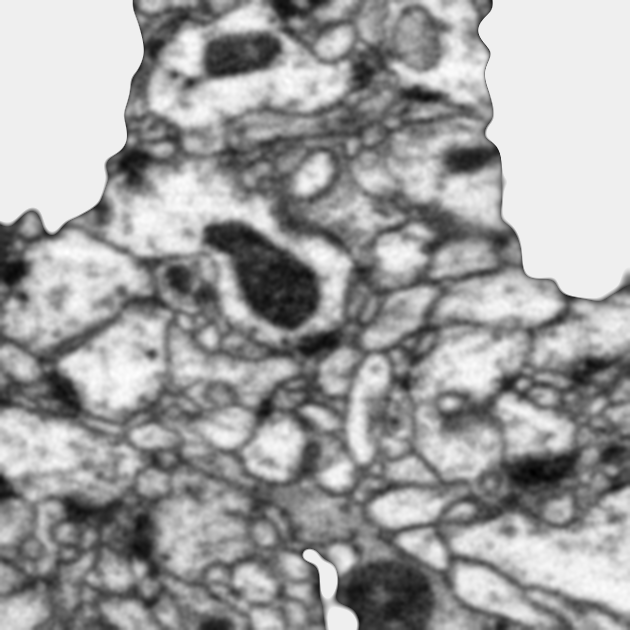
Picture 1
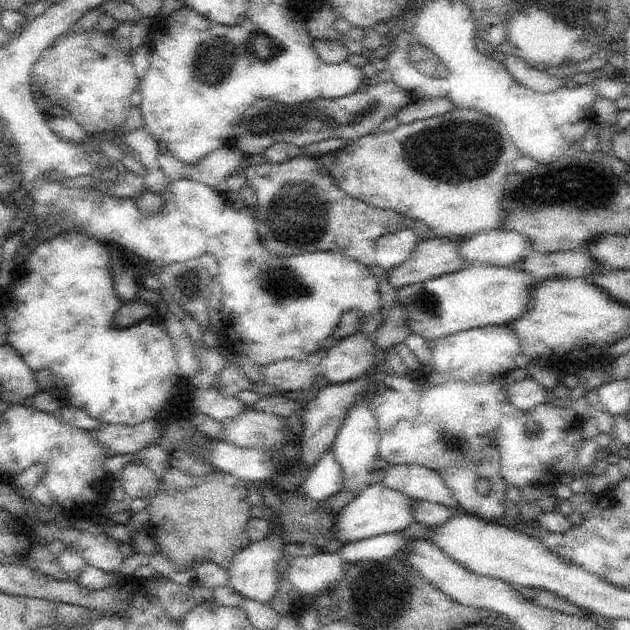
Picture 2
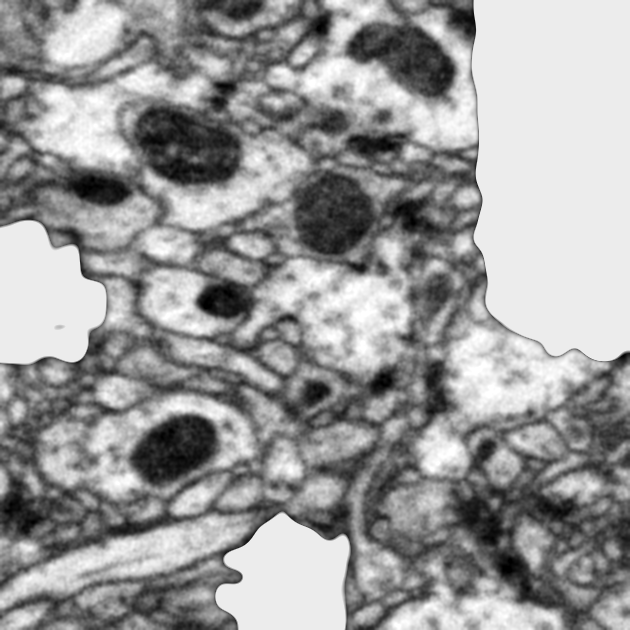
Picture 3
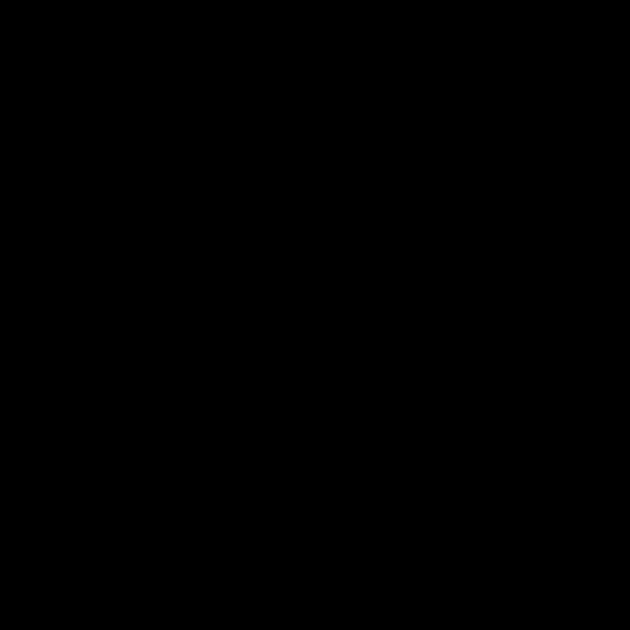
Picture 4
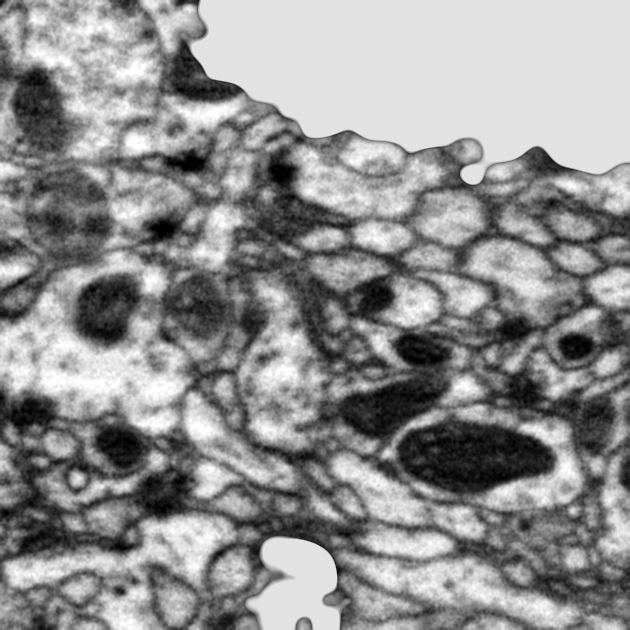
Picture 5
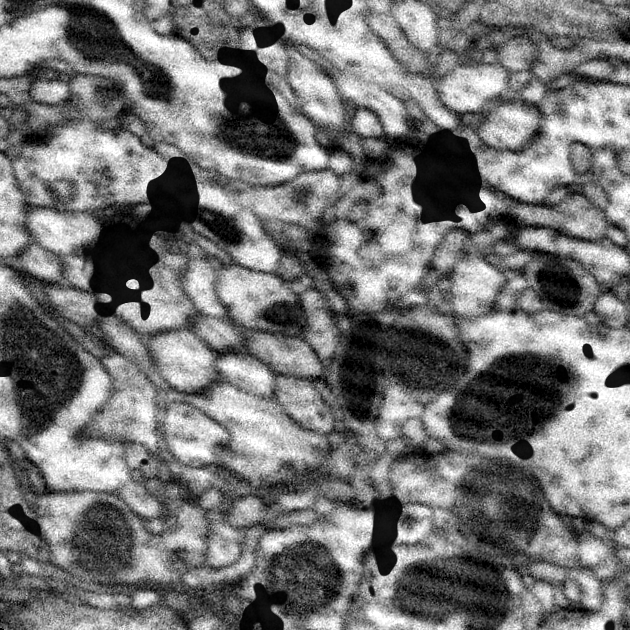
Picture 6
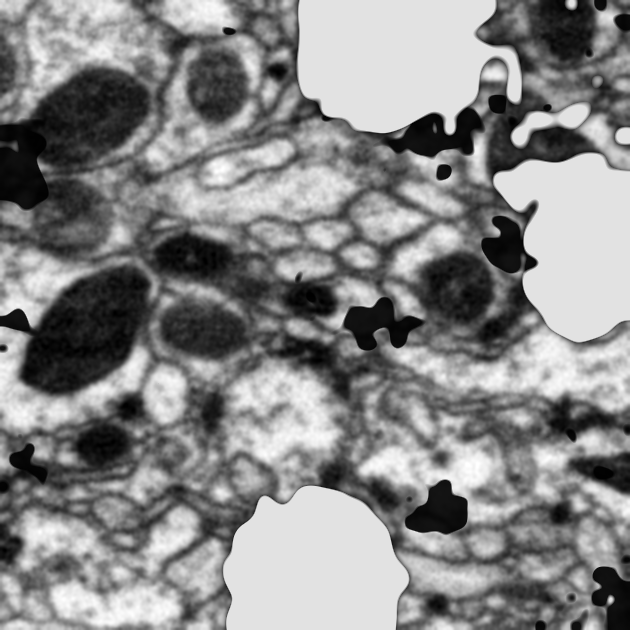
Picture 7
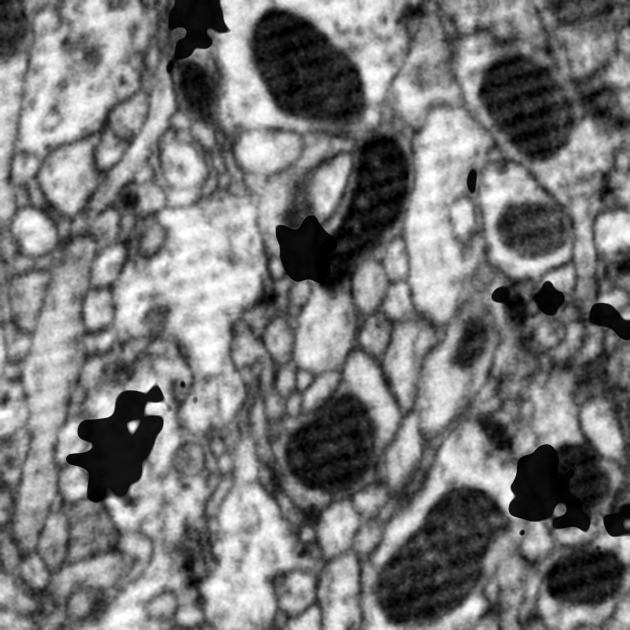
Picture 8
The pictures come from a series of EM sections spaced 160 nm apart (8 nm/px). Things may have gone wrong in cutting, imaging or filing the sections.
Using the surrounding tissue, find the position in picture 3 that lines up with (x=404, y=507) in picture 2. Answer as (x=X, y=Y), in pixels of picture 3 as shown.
(x=225, y=507)

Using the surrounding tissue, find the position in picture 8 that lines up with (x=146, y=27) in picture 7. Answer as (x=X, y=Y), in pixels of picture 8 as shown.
(x=612, y=162)

